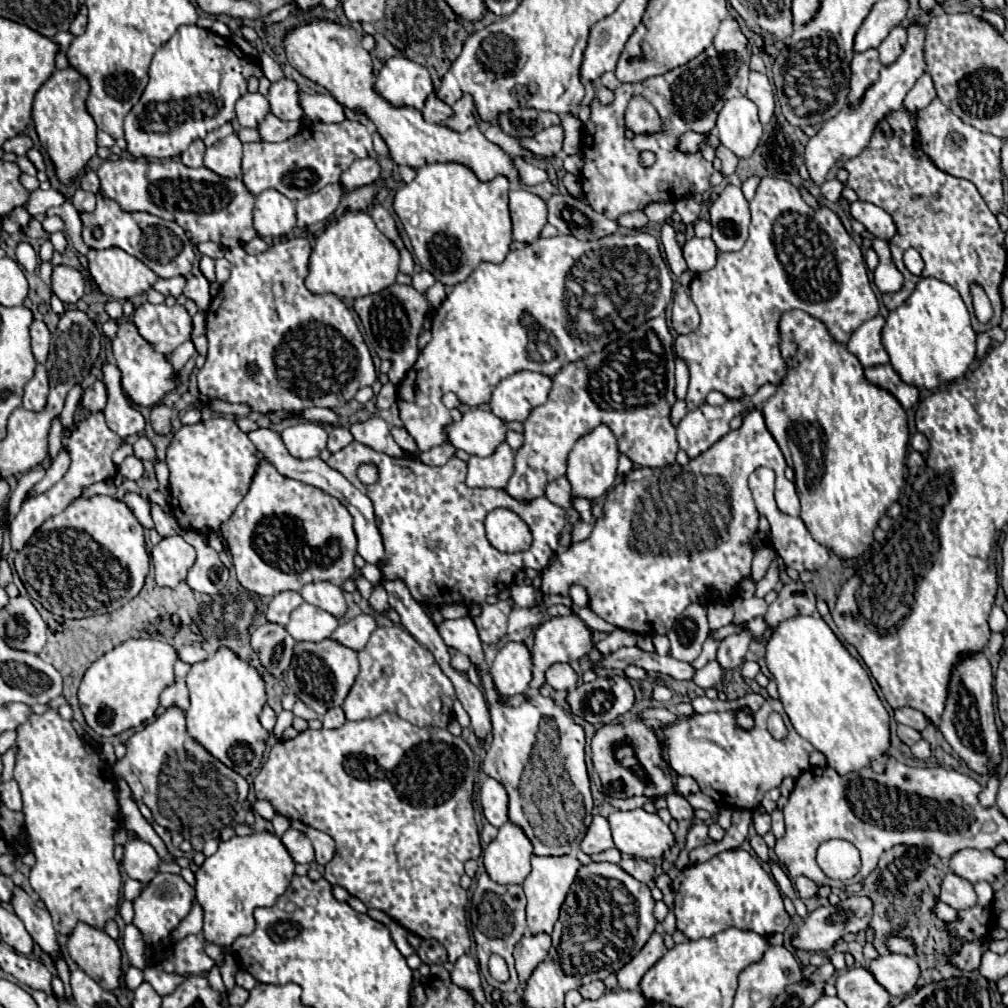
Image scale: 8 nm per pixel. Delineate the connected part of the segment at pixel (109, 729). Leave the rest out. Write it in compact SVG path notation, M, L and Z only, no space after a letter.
M151 638L127 640L103 654L91 664L79 686L79 704L87 724L101 736L113 736L151 720L159 706L159 694L175 682L173 664L177 658L171 644Z

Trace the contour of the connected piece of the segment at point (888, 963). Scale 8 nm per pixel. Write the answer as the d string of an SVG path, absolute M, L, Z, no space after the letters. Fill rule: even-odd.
M905 954L877 956L867 962L867 970L891 996L907 996L919 978L917 962Z

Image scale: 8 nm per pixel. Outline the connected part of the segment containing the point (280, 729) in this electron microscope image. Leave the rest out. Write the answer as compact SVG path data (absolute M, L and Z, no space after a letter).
M283 710L283 712L277 716L277 724L275 724L275 728L273 728L273 736L275 736L277 740L281 740L281 736L283 736L285 728L289 728L289 726L291 726L291 722L293 722L293 712Z

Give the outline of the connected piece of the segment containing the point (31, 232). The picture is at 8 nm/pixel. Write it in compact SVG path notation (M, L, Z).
M31 217L28 224L23 227L23 231L32 238L49 238L49 234L47 234L45 228L41 226L41 222L38 222L33 217Z

